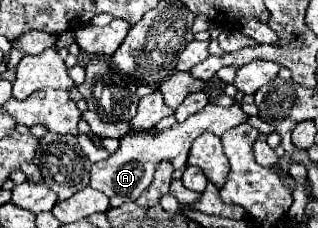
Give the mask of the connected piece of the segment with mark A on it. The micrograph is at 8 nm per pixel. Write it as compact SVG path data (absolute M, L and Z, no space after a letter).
M233 103L231 107L219 107L219 105L207 105L203 107L199 113L191 115L187 121L183 123L175 123L173 127L165 129L161 135L157 137L147 137L147 135L127 135L121 139L121 147L109 155L107 159L93 163L91 165L91 183L89 187L105 193L109 197L109 205L111 207L119 207L125 201L137 201L137 197L147 189L147 185L151 183L151 177L155 173L155 167L161 161L171 161L175 169L185 167L187 163L187 155L189 149L193 145L193 141L205 133L211 131L213 135L221 137L225 131L229 131L231 127L237 127L241 123L245 123L249 119L249 115L241 109L239 103Z

